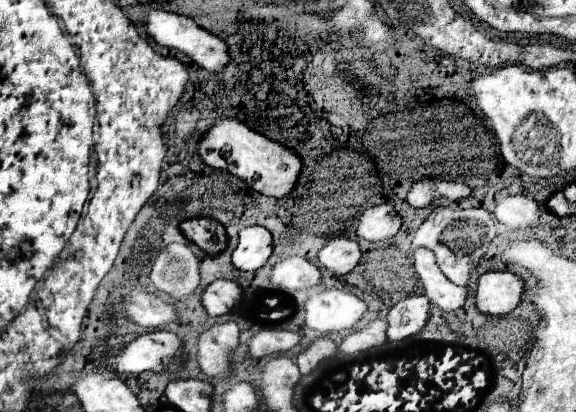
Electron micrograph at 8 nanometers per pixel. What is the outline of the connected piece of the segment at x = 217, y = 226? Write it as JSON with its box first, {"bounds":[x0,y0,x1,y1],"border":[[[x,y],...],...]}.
{"bounds":[179,217,227,255],"border":[[[209,217],[185,219],[179,225],[179,229],[181,229],[181,233],[189,241],[193,241],[195,245],[199,245],[209,255],[217,255],[219,251],[225,249],[227,235],[225,235],[223,225],[219,221],[215,221],[215,219],[209,219]]]}

